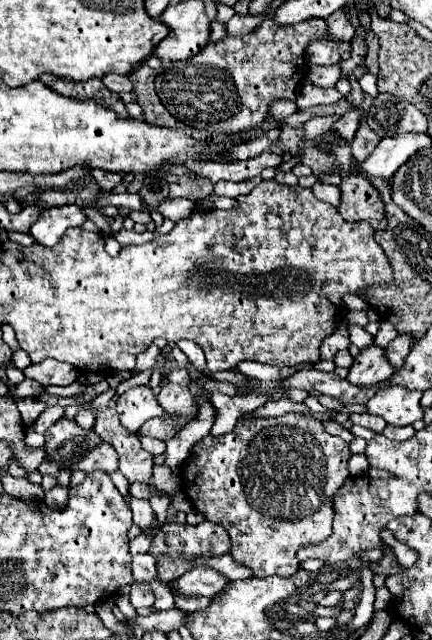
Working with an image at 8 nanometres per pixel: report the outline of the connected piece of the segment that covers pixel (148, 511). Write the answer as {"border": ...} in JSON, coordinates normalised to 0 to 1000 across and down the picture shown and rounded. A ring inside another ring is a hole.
{"border":[[[306,778],[301,791],[306,791],[306,800],[310,800],[310,819],[319,825],[343,825],[352,819],[352,813],[356,813],[356,797],[347,794],[347,784]]]}

